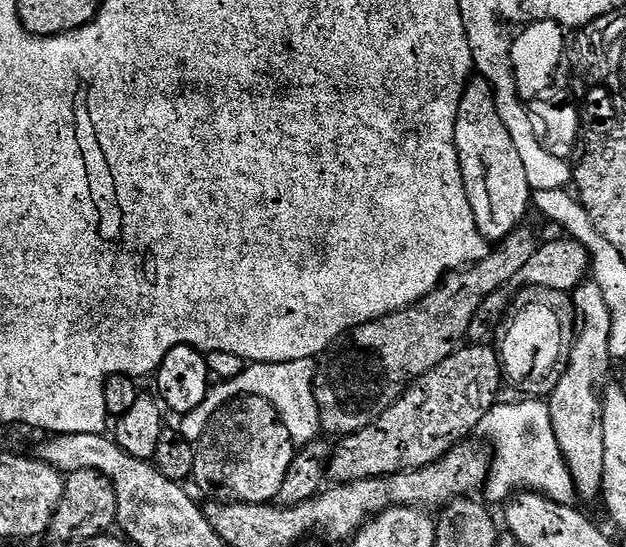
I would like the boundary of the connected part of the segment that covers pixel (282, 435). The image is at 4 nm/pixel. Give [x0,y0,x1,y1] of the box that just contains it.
[193,396,297,504]

